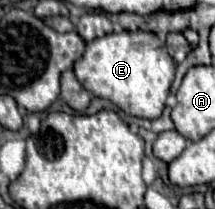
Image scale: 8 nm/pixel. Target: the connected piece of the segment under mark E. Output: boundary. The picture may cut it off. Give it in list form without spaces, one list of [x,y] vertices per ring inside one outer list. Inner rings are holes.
[[[148,31],[110,33],[86,43],[82,59],[74,63],[76,79],[94,97],[102,97],[120,107],[126,115],[156,119],[164,109],[164,101],[174,79],[176,63],[170,59],[166,45]]]

